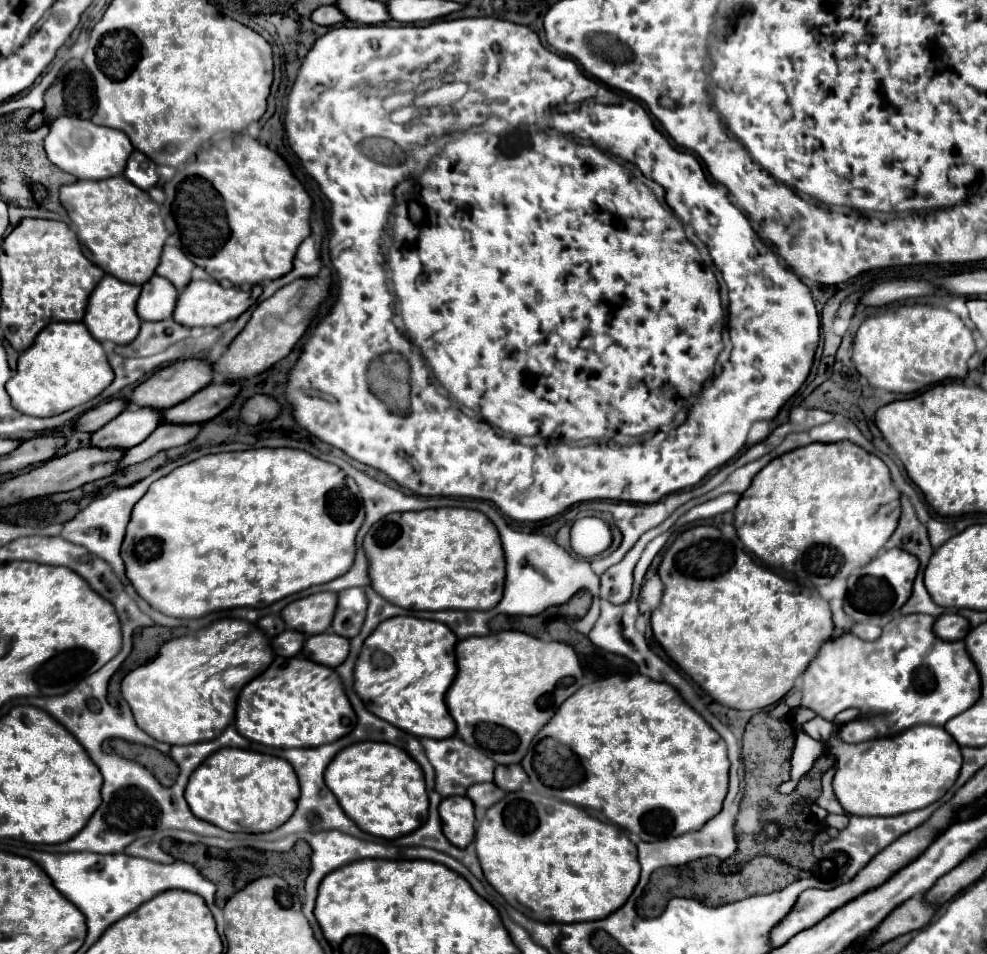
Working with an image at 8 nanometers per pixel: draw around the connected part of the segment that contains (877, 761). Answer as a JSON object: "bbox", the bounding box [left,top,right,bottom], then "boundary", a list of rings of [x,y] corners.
{"bbox":[829,723,961,816],"boundary":[[[834,723],[834,732],[829,738],[829,748],[837,758],[837,772],[833,778],[833,790],[843,810],[851,816],[899,816],[913,810],[921,810],[937,802],[957,780],[961,770],[959,744],[939,726],[915,726],[907,732],[889,738],[875,738],[861,744],[845,744],[839,738],[841,724]]]}

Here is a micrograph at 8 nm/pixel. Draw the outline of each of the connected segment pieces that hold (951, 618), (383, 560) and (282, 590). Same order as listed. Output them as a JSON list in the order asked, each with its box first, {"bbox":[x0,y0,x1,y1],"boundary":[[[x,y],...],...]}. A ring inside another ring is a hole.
[{"bbox":[933,614,969,640],"boundary":[[[941,614],[933,624],[933,632],[941,640],[963,640],[969,632],[969,622],[959,614]]]},{"bbox":[363,508,505,610],"boundary":[[[437,508],[421,512],[393,512],[373,524],[363,538],[369,560],[371,588],[391,604],[411,610],[491,610],[503,596],[505,556],[491,520],[467,508]]]},{"bbox":[121,448,365,618],"boundary":[[[259,448],[259,450],[245,450],[245,452],[221,452],[203,456],[195,462],[189,462],[181,468],[175,468],[171,474],[159,478],[151,484],[147,494],[135,504],[131,522],[129,522],[129,534],[127,540],[123,540],[121,558],[125,562],[125,574],[137,594],[147,600],[155,610],[173,616],[173,618],[199,618],[203,614],[215,612],[215,610],[231,610],[239,606],[249,608],[261,608],[269,606],[289,594],[297,594],[301,590],[307,590],[315,584],[325,584],[335,580],[335,576],[341,576],[351,568],[355,558],[355,536],[361,528],[365,518],[365,510],[359,498],[357,484],[343,474],[343,470],[335,464],[323,462],[309,452],[293,450],[293,448]]]}]

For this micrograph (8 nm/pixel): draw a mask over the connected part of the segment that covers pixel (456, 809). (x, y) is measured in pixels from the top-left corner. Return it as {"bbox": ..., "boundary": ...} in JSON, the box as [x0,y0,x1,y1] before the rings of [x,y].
{"bbox":[439,796,475,848],"boundary":[[[449,796],[439,804],[443,834],[457,848],[467,848],[475,834],[473,804],[467,796]]]}

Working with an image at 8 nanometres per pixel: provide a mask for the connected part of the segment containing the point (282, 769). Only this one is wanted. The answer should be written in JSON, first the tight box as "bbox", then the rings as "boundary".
{"bbox":[185,748,299,832],"boundary":[[[223,748],[211,754],[189,778],[185,800],[191,812],[227,832],[271,832],[295,812],[299,782],[283,758],[241,748]]]}

